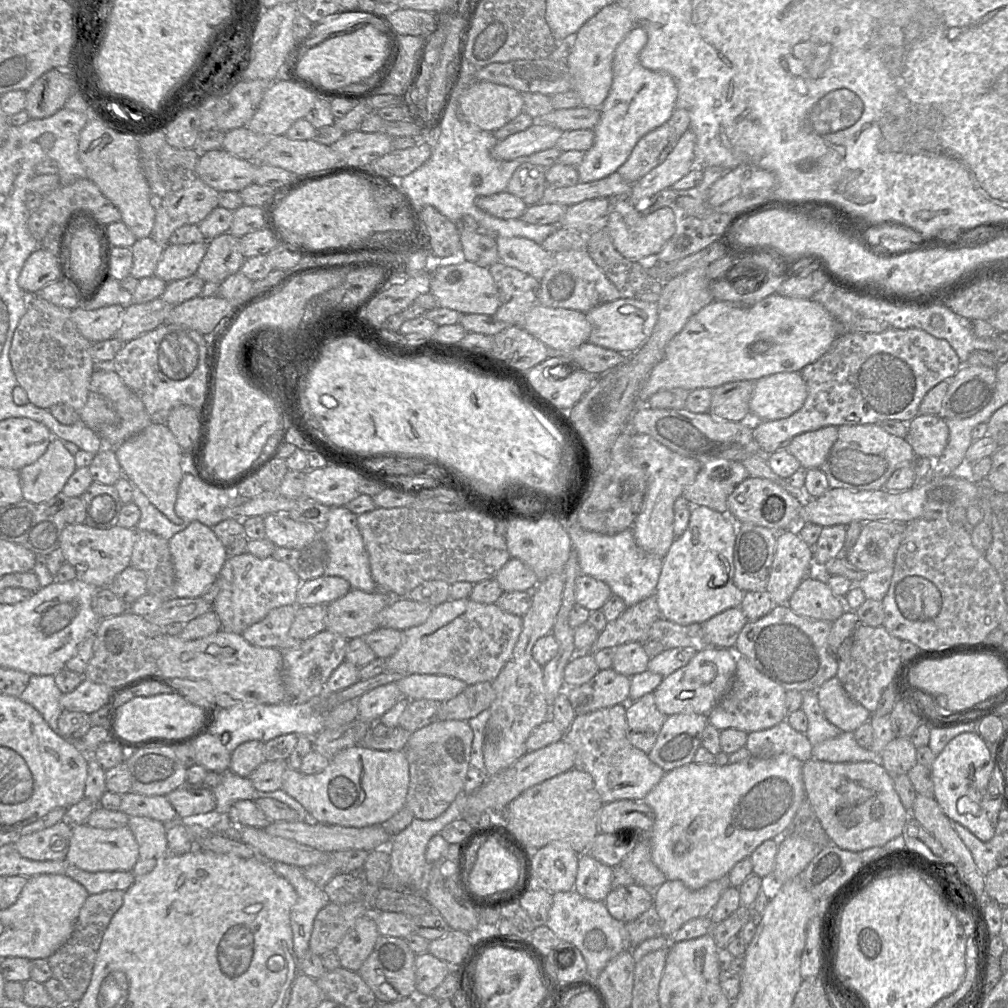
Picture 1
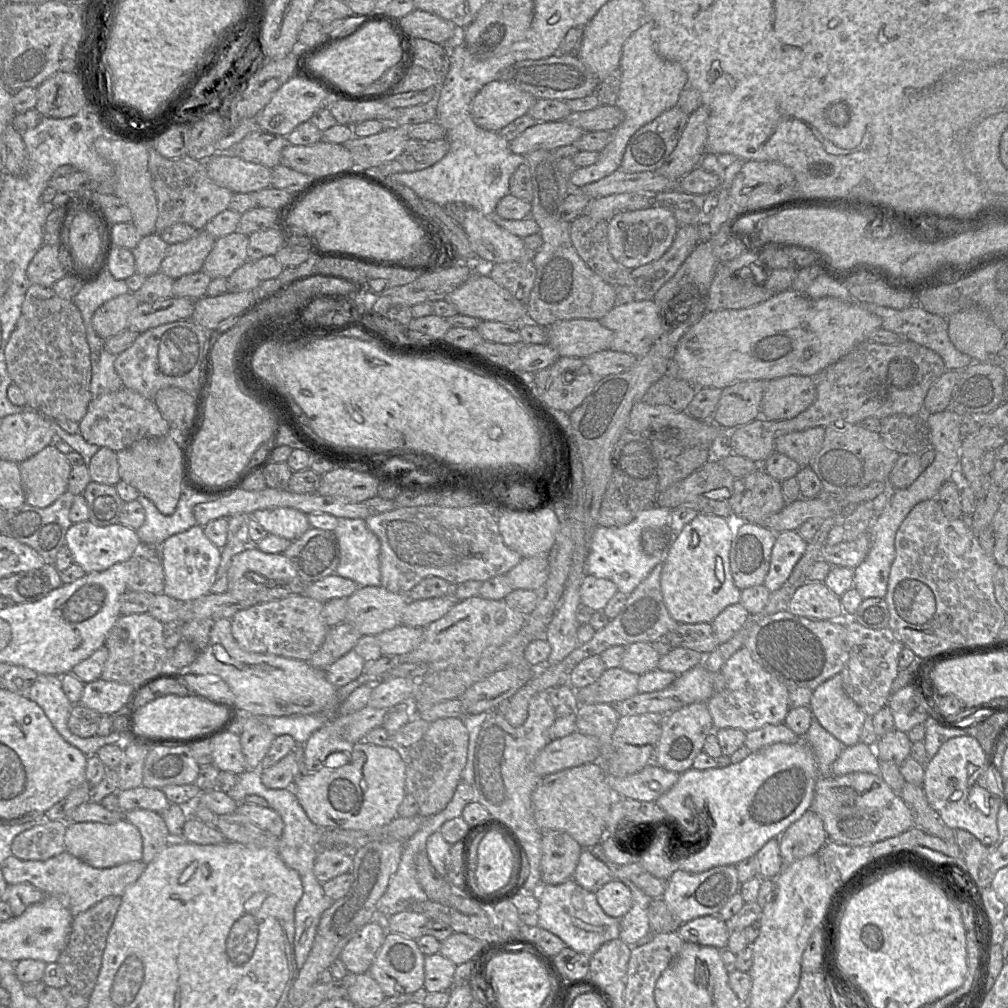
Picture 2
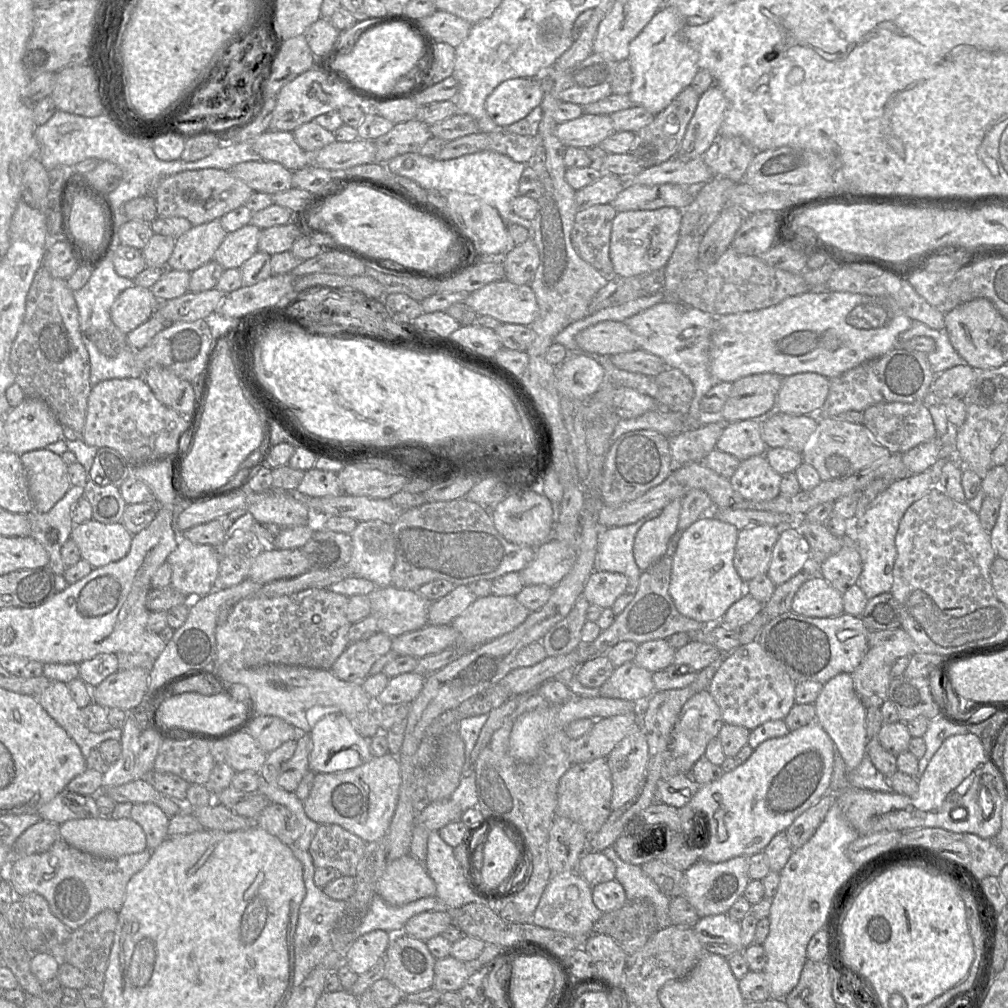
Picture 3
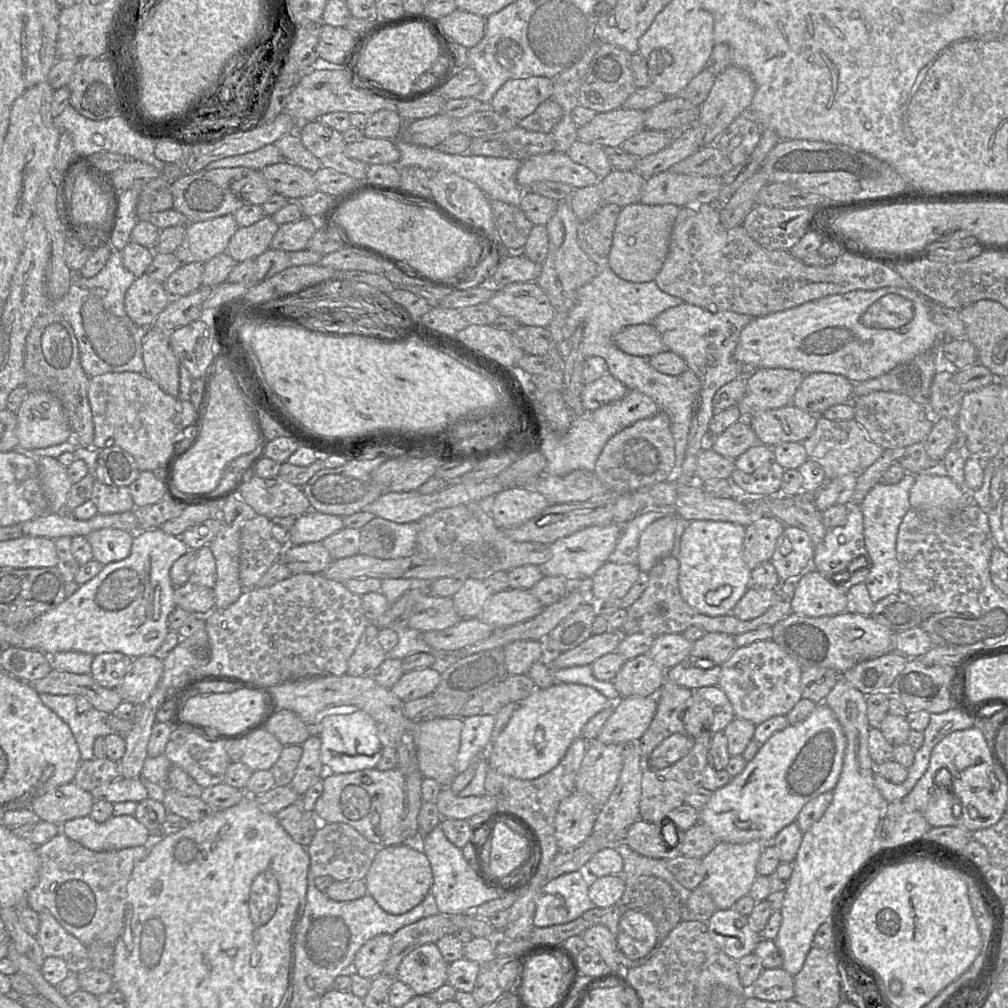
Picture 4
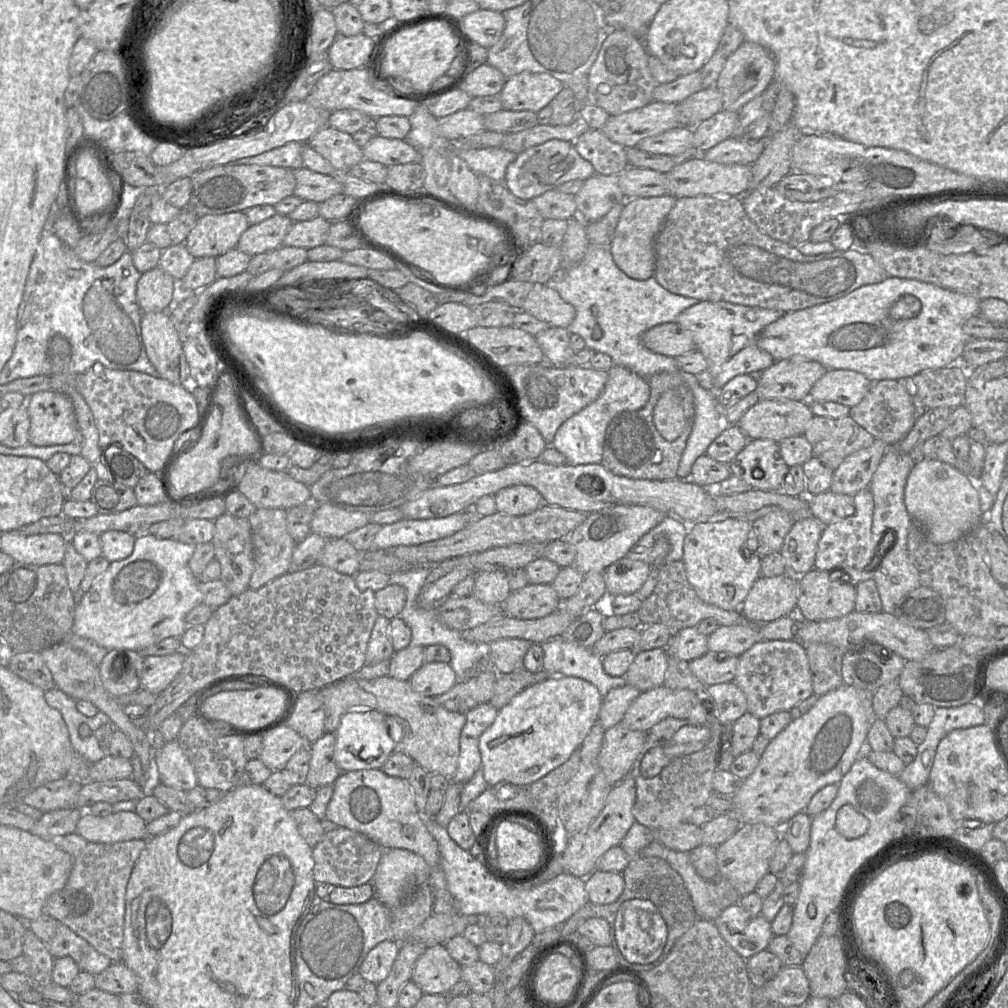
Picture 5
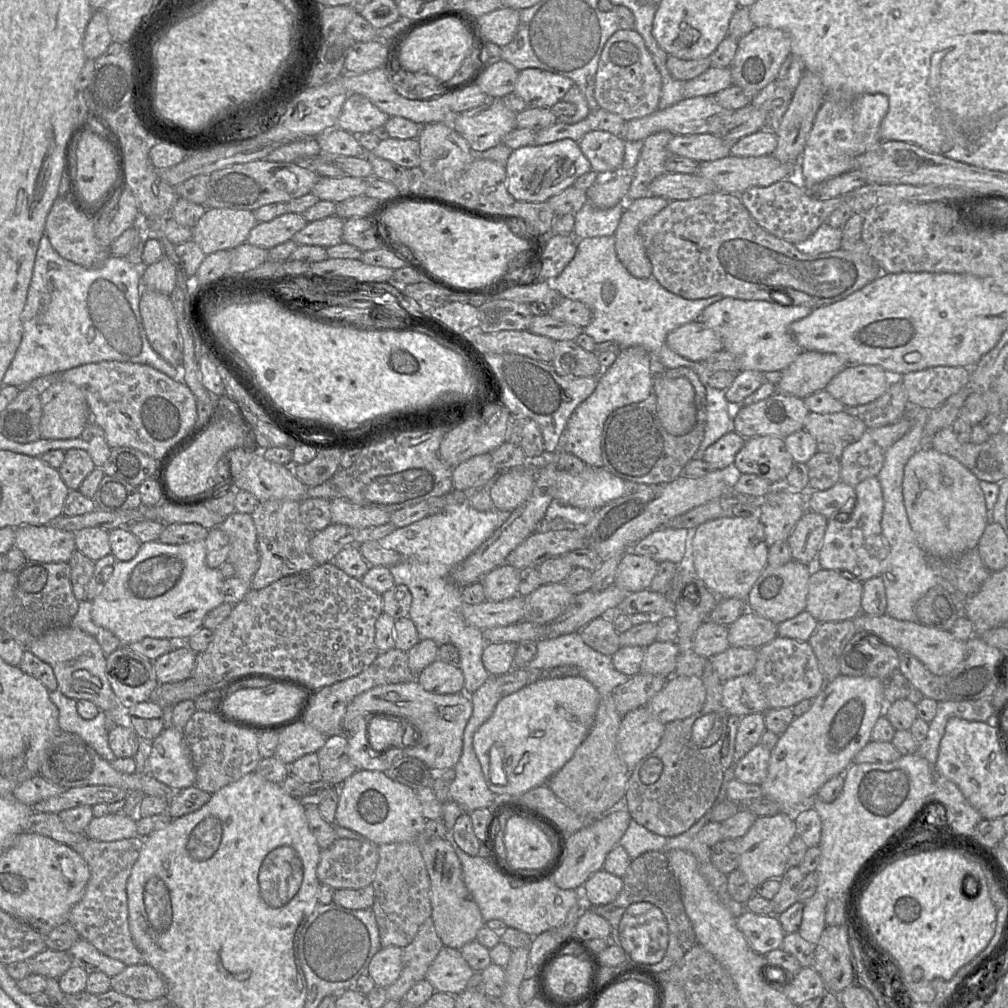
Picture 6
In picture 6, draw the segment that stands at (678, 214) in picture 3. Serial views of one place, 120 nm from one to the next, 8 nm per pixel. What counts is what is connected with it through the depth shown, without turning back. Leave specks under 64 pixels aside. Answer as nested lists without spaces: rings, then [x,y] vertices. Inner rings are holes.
[[[647,196],[626,201],[626,207],[615,231],[615,250],[627,271],[636,278],[650,278],[652,264],[647,256],[640,225],[669,203],[661,196]]]

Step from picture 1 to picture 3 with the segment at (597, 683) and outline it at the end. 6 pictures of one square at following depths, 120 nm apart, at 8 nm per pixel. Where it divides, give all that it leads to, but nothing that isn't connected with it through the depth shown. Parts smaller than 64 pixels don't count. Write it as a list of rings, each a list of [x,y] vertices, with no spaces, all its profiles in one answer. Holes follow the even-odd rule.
[[[633,661],[626,662],[598,688],[600,696],[644,703],[655,691],[652,674]]]

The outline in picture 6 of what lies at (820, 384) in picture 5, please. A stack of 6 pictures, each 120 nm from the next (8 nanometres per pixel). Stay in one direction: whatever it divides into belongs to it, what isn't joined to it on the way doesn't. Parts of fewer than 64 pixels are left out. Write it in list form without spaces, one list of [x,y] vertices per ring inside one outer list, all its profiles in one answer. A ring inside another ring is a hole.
[[[849,365],[828,382],[825,390],[845,407],[858,406],[880,397],[892,379],[877,365]]]

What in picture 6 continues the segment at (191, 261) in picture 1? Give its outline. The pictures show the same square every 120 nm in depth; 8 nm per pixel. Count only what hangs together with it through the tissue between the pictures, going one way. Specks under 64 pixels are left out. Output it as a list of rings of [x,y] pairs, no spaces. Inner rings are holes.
[[[207,208],[204,215],[193,227],[192,240],[205,255],[221,250],[232,250],[247,242],[250,231],[258,224],[252,211],[230,208]]]

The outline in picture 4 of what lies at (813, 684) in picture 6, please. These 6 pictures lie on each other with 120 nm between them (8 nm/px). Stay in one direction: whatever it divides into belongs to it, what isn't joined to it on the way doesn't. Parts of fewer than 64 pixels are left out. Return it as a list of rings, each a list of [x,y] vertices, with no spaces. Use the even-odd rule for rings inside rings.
[[[762,640],[737,648],[721,665],[718,686],[728,697],[735,714],[759,725],[780,715],[787,715],[802,699],[800,678],[802,669],[775,641]]]

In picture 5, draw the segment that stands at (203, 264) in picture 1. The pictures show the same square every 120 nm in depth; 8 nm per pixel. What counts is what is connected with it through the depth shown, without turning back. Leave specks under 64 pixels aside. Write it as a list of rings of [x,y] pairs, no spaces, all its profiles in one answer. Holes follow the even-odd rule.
[[[276,213],[274,216],[250,225],[241,235],[236,249],[249,256],[272,252],[283,245],[283,240],[293,221],[287,216]]]

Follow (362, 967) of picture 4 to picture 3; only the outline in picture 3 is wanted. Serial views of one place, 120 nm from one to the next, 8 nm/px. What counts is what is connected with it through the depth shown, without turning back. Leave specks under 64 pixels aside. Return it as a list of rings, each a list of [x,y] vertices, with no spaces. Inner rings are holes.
[[[374,930],[360,936],[348,949],[344,964],[357,975],[366,973],[384,955],[392,938],[392,934],[383,930]]]

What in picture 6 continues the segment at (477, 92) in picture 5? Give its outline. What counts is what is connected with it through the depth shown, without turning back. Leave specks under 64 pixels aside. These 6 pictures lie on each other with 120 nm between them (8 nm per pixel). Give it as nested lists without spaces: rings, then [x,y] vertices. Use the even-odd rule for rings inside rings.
[[[500,60],[483,67],[476,77],[475,85],[479,85],[489,99],[502,98],[507,94],[514,93],[519,72],[509,62]]]

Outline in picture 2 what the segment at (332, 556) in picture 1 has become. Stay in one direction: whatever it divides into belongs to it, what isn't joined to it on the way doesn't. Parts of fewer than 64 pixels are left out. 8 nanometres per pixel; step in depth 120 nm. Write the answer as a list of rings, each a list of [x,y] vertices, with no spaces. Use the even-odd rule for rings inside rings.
[[[338,518],[334,533],[340,548],[340,562],[335,574],[356,582],[359,587],[381,586],[380,541],[368,528],[366,521],[360,518]]]

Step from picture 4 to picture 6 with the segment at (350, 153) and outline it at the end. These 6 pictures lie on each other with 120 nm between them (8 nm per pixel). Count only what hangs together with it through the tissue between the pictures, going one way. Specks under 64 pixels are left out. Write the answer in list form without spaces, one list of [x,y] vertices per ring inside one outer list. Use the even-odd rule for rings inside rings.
[[[417,138],[381,140],[372,152],[405,168],[418,167],[421,162],[420,144]]]

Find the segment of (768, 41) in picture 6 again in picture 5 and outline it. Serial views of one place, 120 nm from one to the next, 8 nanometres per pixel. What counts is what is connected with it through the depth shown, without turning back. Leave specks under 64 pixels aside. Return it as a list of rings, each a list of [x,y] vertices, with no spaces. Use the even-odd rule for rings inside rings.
[[[744,41],[727,59],[714,85],[722,95],[724,111],[738,112],[743,105],[762,94],[774,79],[775,61],[763,46]]]

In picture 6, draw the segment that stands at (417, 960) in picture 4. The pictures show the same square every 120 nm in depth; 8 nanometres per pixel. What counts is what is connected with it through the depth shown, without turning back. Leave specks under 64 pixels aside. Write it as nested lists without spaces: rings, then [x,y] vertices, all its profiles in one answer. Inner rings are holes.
[[[443,946],[429,966],[425,979],[436,992],[457,996],[466,989],[474,973],[459,949]]]

